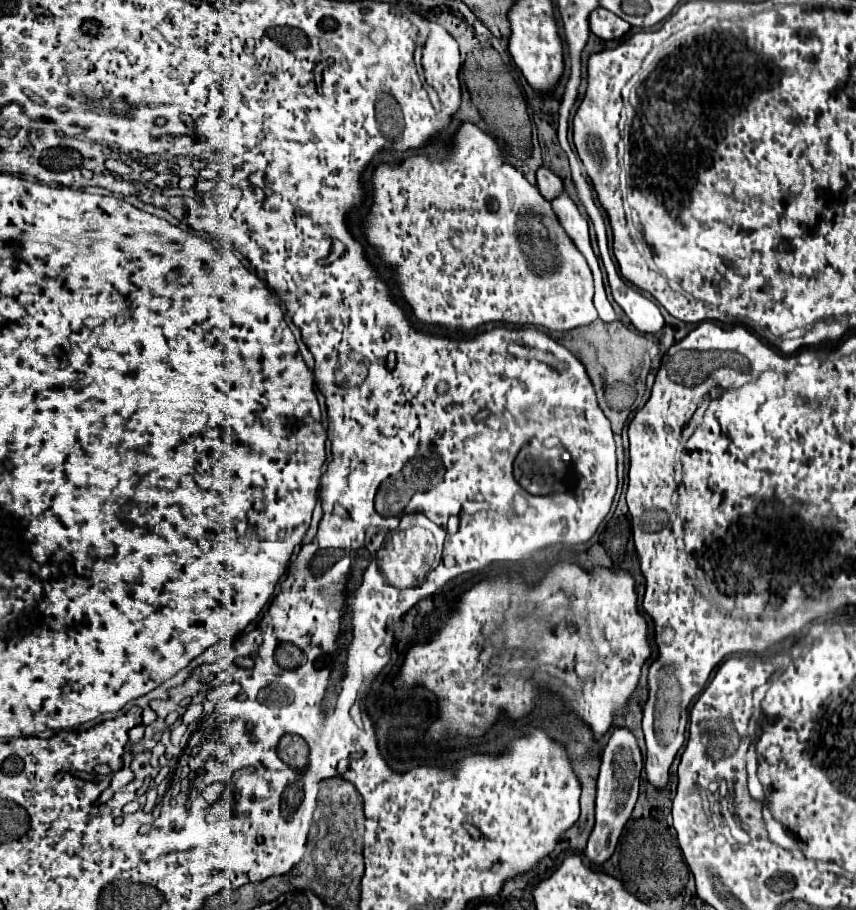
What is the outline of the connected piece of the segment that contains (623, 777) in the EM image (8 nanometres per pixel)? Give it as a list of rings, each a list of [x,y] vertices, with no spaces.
[[[615,728],[601,758],[601,772],[597,778],[597,802],[595,802],[595,828],[589,836],[587,848],[585,848],[585,858],[593,864],[603,864],[607,862],[615,846],[619,842],[619,836],[623,834],[625,824],[631,818],[631,812],[635,808],[637,796],[639,796],[639,780],[641,780],[641,752],[637,746],[635,736],[627,728]]]

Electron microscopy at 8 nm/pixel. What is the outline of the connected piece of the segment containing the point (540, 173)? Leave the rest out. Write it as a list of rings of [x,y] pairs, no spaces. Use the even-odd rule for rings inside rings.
[[[541,166],[537,170],[537,188],[551,202],[553,198],[557,198],[561,194],[563,182],[561,182],[561,178],[557,174],[553,174],[551,170],[547,170],[545,166]]]

